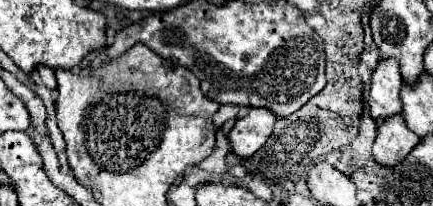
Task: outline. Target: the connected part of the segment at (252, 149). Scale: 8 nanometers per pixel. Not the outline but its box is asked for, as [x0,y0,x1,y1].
[229,108,277,158]

